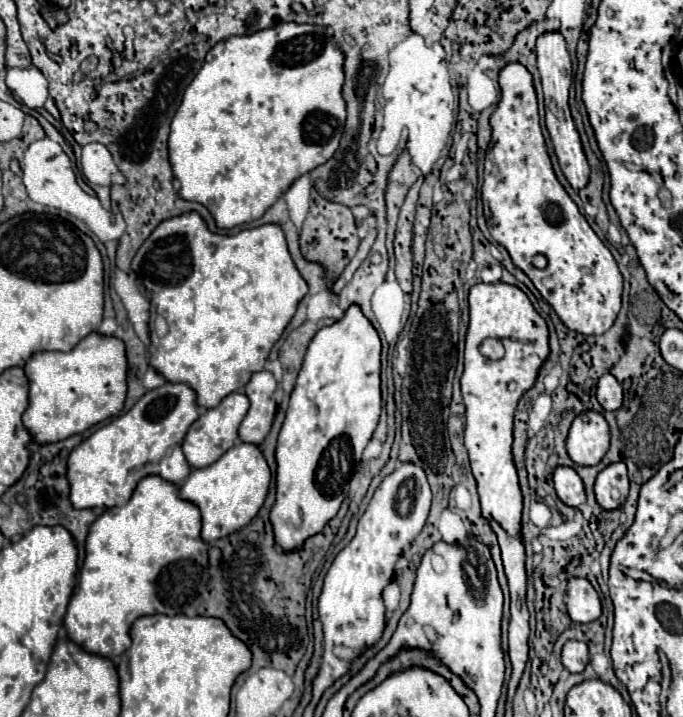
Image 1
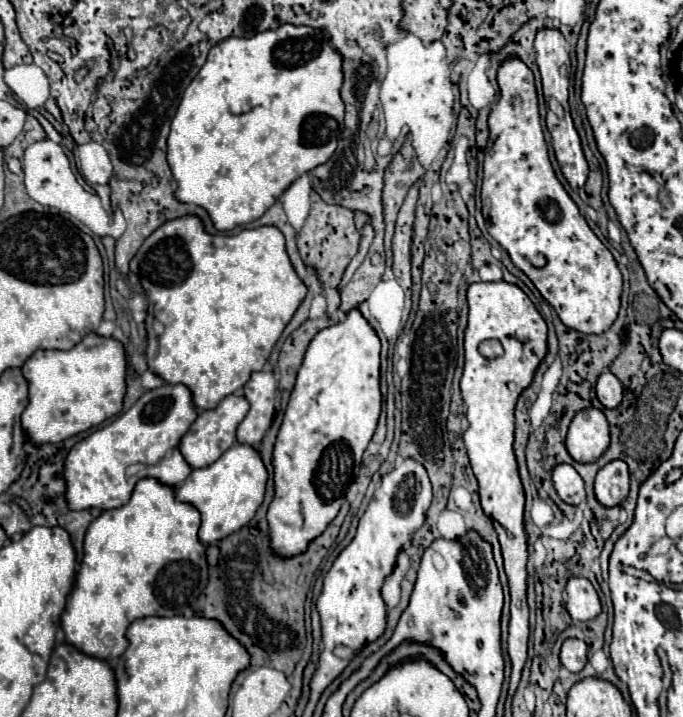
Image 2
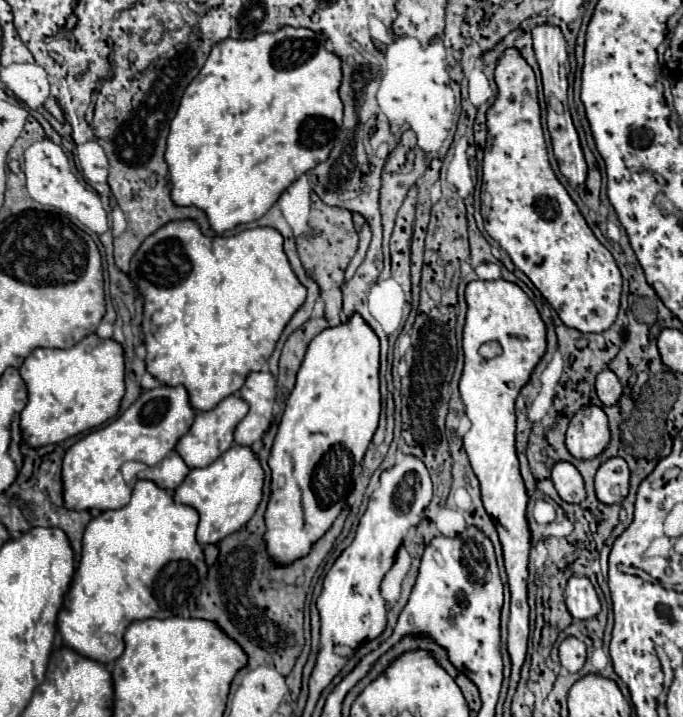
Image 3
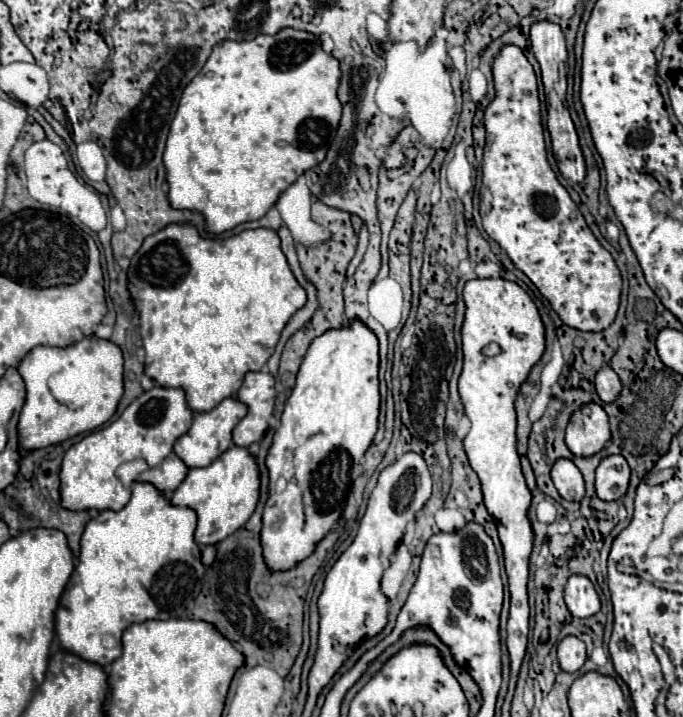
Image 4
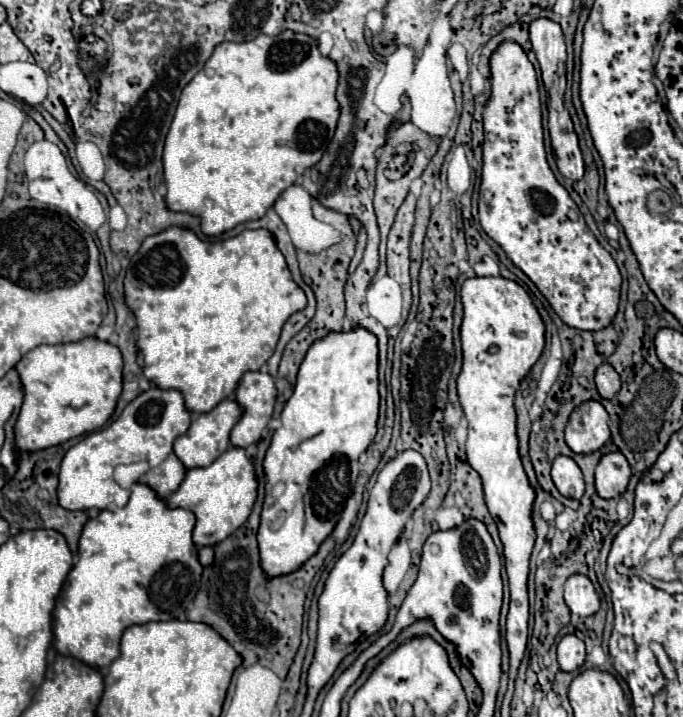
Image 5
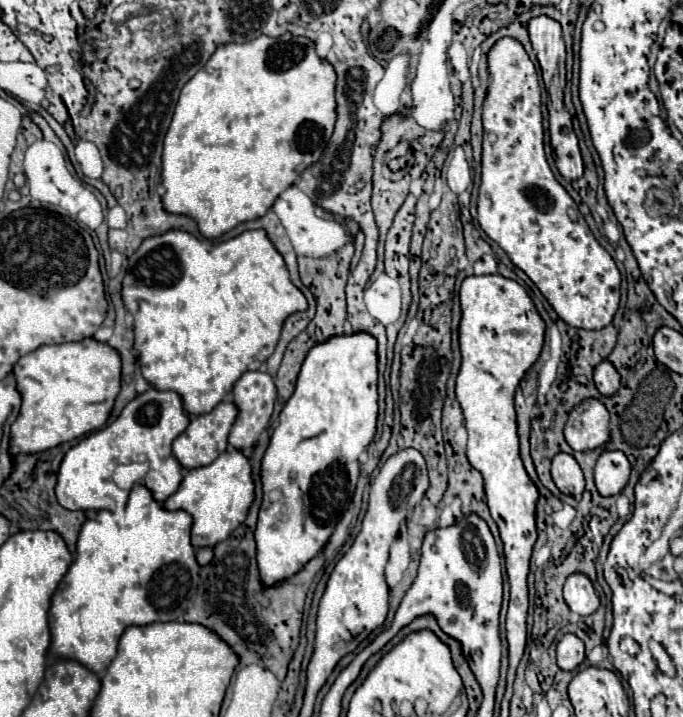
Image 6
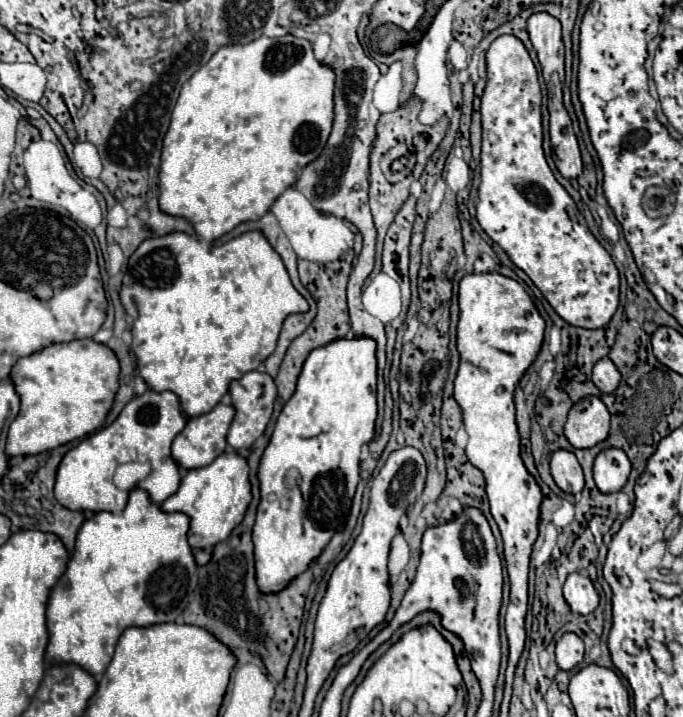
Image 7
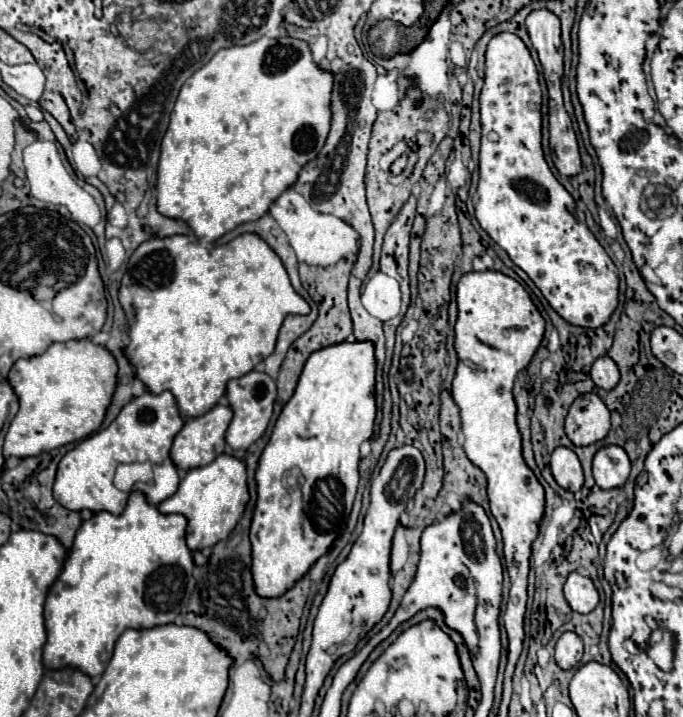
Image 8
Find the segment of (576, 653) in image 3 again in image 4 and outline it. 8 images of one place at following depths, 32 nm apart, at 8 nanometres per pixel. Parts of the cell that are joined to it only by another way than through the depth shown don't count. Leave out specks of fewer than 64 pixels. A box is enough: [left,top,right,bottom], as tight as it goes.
[558,636,586,672]

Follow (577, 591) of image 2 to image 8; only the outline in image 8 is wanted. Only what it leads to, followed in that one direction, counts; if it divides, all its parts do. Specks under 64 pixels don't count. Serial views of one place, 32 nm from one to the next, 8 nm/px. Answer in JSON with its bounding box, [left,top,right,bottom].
[564,572,600,614]

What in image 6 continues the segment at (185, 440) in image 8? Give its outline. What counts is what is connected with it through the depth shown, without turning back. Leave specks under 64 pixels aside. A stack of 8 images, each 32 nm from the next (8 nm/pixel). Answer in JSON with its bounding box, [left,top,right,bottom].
[172,402,238,470]

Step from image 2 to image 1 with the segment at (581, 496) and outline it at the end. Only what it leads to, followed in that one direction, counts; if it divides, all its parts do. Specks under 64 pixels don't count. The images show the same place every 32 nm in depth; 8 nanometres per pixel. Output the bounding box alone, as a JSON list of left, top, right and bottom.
[554,466,586,508]

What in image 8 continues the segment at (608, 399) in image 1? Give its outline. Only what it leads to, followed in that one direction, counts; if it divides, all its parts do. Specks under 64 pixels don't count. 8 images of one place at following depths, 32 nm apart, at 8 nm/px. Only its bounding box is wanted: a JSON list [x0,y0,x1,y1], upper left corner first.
[590,356,620,392]

